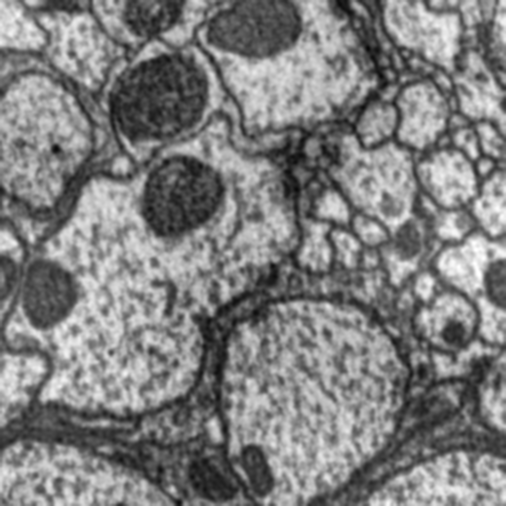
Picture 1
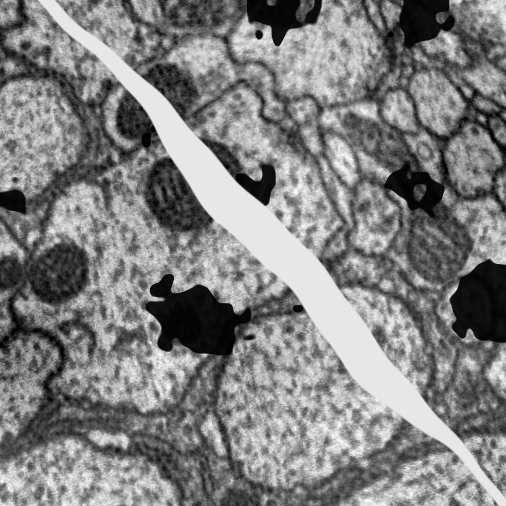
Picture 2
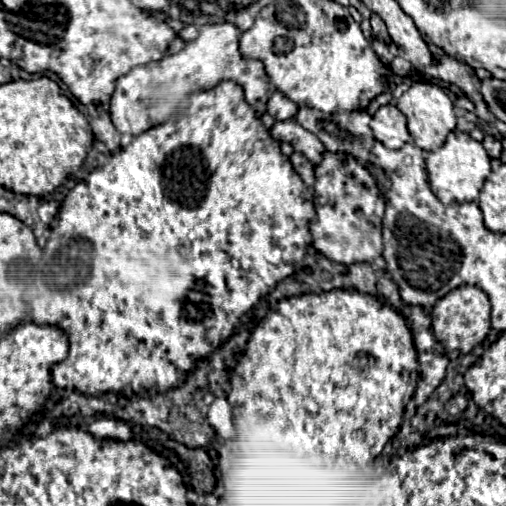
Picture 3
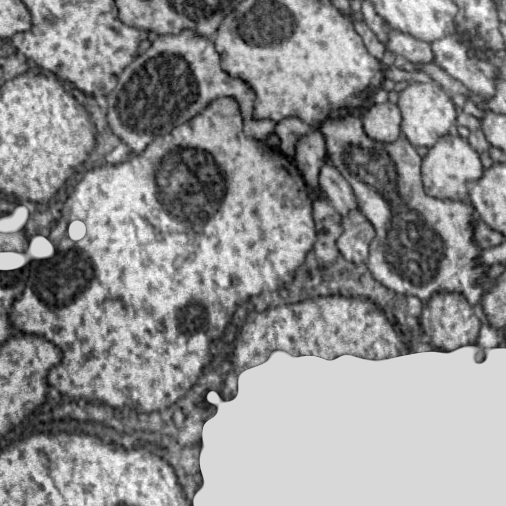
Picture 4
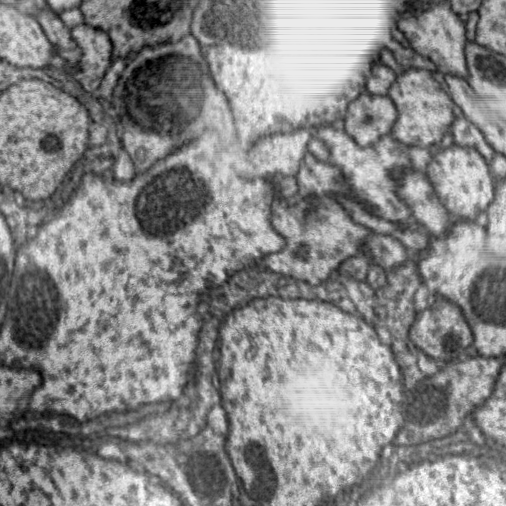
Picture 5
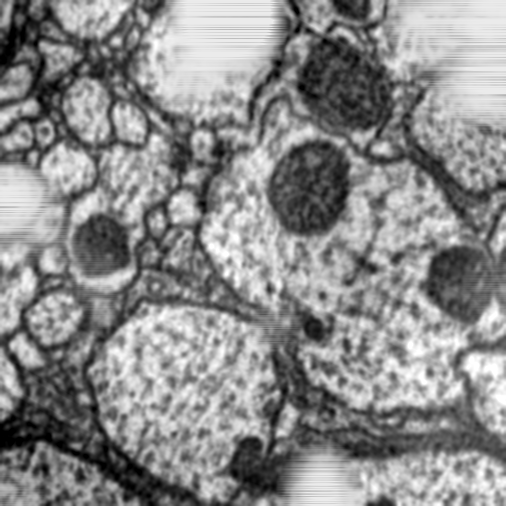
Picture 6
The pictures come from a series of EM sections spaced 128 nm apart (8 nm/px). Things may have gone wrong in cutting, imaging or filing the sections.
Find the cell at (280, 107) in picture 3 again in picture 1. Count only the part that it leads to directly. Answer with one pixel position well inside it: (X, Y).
(313, 149)

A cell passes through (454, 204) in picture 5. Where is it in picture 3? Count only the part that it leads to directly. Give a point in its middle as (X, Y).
(458, 170)

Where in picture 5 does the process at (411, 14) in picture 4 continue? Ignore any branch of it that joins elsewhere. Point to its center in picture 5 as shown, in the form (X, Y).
(435, 32)

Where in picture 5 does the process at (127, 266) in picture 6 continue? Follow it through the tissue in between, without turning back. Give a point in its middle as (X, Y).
(367, 168)

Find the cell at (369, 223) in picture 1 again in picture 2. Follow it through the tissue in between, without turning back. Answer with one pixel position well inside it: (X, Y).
(340, 156)

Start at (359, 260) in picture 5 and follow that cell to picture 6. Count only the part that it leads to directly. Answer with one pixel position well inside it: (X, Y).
(177, 243)

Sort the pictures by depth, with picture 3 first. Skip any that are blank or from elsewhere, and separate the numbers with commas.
3, 2, 4, 6, 1, 5

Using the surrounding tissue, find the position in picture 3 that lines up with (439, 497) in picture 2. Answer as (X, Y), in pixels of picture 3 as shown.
(416, 502)

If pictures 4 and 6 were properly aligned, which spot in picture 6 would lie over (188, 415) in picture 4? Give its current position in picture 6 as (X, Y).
(316, 408)

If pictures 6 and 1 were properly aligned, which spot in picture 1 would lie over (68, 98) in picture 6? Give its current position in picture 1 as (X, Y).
(443, 104)

